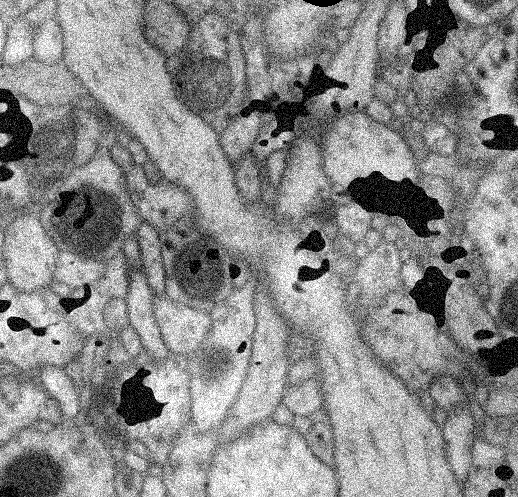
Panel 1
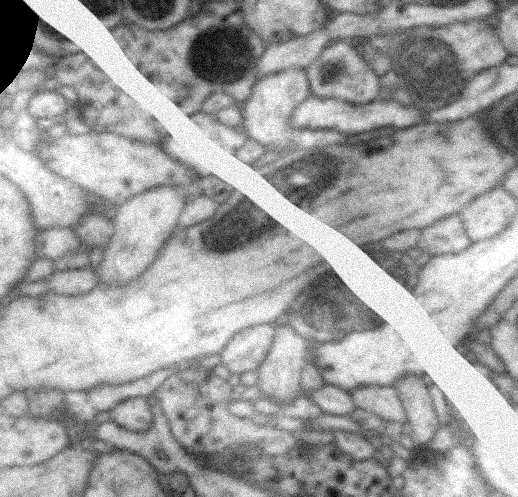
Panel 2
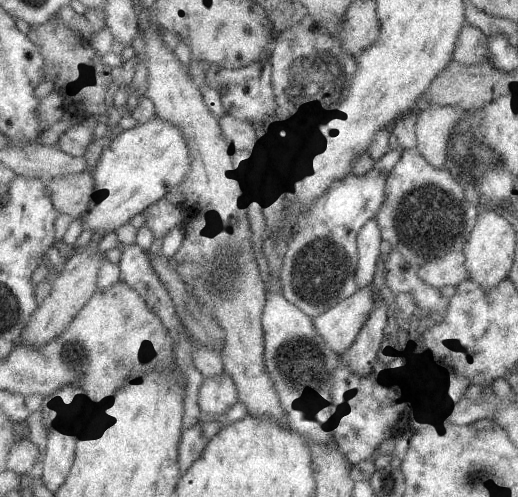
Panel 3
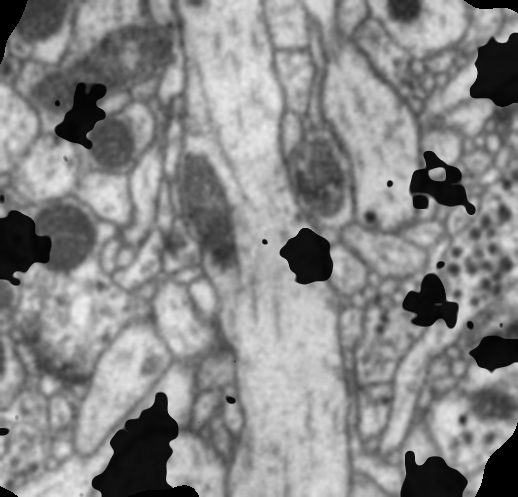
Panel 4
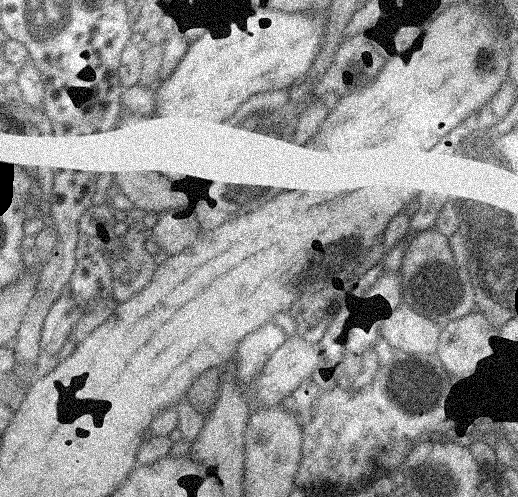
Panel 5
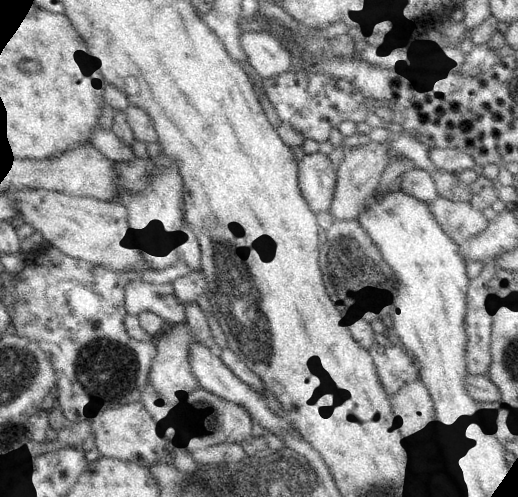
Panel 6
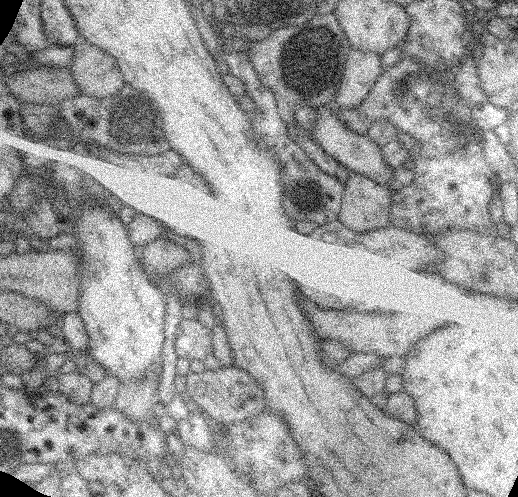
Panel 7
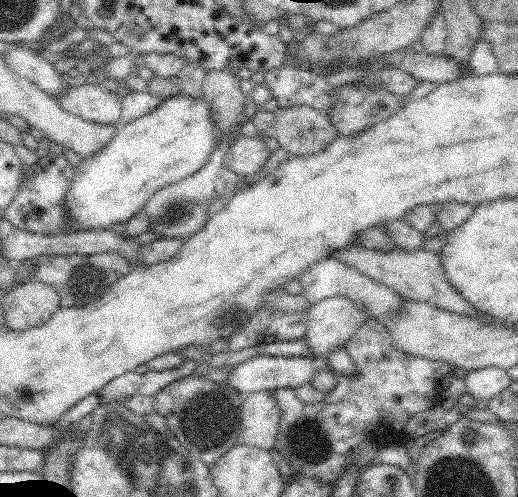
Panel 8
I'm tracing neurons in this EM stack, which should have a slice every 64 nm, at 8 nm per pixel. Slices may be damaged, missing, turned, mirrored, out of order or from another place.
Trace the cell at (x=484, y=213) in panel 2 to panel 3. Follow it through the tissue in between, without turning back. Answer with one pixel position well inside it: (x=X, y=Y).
(x=362, y=26)

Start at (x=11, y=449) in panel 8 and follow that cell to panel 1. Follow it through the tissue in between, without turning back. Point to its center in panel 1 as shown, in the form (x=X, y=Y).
(x=19, y=48)

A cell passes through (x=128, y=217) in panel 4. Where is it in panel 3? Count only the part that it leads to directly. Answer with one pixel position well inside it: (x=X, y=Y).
(x=450, y=269)

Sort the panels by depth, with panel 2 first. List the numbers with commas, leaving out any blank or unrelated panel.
2, 6, 4, 5, 8, 7, 1, 3

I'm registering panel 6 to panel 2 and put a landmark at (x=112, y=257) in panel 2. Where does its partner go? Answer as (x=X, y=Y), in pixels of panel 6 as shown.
(x=153, y=164)

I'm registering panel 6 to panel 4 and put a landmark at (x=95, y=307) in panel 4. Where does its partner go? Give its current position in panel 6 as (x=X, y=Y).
(x=92, y=296)

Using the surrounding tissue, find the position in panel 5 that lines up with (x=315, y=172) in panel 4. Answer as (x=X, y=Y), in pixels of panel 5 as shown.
(x=270, y=127)

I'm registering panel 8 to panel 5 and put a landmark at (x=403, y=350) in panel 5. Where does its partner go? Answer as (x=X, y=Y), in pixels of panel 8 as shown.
(x=280, y=415)

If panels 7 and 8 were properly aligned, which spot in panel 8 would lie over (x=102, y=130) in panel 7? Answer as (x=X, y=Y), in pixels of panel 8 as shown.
(x=64, y=263)

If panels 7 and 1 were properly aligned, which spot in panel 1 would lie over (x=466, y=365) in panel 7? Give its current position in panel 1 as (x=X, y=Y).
(x=260, y=483)

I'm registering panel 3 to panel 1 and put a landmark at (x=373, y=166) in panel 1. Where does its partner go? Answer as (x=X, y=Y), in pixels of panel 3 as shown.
(x=144, y=166)

